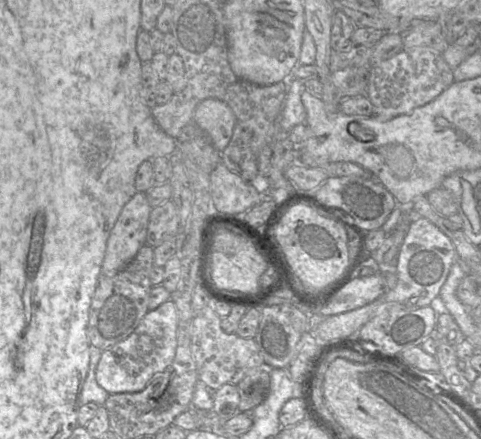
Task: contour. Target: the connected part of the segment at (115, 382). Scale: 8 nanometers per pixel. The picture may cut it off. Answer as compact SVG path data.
M171 299L148 311L133 333L102 352L96 368L97 383L109 394L142 391L153 377L172 364L177 348L177 325L177 310Z

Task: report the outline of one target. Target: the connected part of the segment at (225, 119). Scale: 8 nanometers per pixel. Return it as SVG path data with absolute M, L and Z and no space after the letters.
M214 98L205 99L197 105L193 121L210 136L220 153L229 144L237 123L231 108L225 102Z

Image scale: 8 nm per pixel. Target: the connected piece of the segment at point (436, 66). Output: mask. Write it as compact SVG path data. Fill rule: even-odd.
M430 47L403 49L391 58L371 68L366 96L373 105L373 116L379 120L389 120L399 115L408 114L415 108L431 102L452 85L454 81L454 69L448 65L442 53Z

